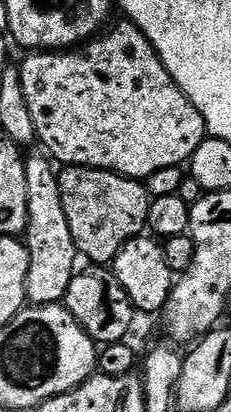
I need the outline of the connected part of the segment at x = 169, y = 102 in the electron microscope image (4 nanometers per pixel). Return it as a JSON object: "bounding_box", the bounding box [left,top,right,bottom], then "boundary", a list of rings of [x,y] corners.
{"bounding_box":[19,19,206,181],"boundary":[[[121,19],[121,24],[116,24],[108,33],[97,35],[87,41],[83,46],[75,50],[36,50],[19,65],[20,77],[22,78],[22,90],[26,94],[26,106],[30,106],[30,118],[34,118],[37,141],[56,160],[61,160],[61,165],[74,168],[101,168],[104,172],[116,172],[120,176],[128,176],[132,180],[147,181],[150,174],[158,174],[158,170],[166,170],[166,166],[184,166],[189,163],[198,150],[198,146],[206,138],[206,129],[202,114],[188,100],[188,95],[174,82],[174,78],[166,70],[166,66],[160,61],[160,56],[154,50],[154,46],[142,34],[142,30],[131,20]]]}

